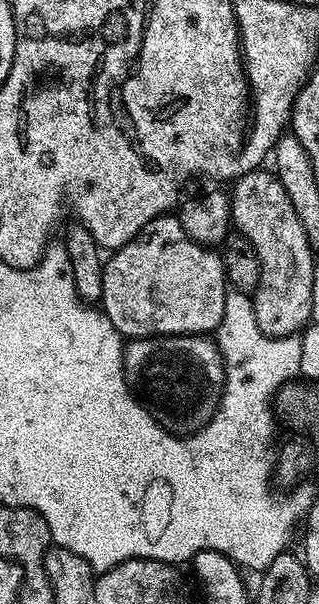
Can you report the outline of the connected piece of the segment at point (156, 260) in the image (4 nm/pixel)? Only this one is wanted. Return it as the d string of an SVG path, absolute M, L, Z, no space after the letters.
M179 216L155 217L130 243L115 250L112 258L104 261L102 275L102 312L114 323L114 327L125 339L141 337L183 337L185 335L212 335L222 323L226 295L230 286L225 278L224 258L215 248L200 245L186 235L180 226Z

